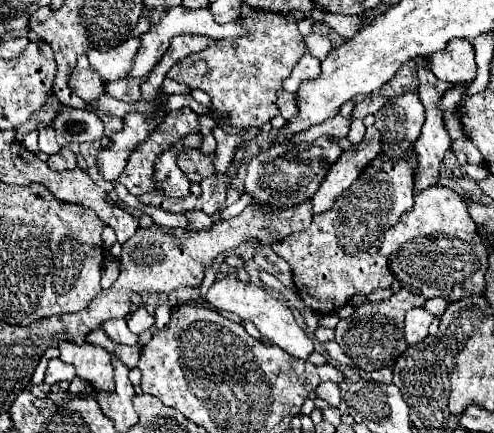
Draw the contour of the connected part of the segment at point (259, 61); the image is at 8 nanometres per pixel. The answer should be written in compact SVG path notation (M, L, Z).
M241 4L241 16L235 22L247 28L245 36L219 40L215 46L189 54L173 64L167 78L187 84L191 90L199 88L207 92L213 100L213 108L223 114L231 126L261 128L279 114L277 96L283 92L283 80L291 76L293 66L309 48L293 16L287 18Z

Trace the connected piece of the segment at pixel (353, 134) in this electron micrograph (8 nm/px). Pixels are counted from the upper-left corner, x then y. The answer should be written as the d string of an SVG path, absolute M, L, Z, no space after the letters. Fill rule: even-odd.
M351 118L347 140L349 140L351 144L359 144L359 142L363 140L363 136L365 136L365 126L363 126L363 122L357 120L357 118Z

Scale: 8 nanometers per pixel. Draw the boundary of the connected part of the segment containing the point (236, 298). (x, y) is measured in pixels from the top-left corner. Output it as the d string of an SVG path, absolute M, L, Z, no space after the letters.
M227 276L227 278L217 278L213 282L213 286L207 292L207 302L217 308L217 310L225 310L225 312L233 312L237 314L241 320L249 320L255 324L255 328L263 334L263 338L267 338L269 342L277 344L279 348L283 348L285 352L289 352L295 358L303 358L307 360L307 356L313 352L313 342L311 338L307 338L307 334L297 326L291 310L281 304L279 300L275 300L273 296L269 296L263 288L255 286L253 282L245 284L235 276Z

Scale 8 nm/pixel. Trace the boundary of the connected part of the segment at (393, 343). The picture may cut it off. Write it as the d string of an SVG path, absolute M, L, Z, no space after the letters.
M401 288L401 292L393 294L387 302L369 302L369 304L357 306L351 320L339 320L339 324L335 328L335 340L343 348L343 352L347 356L351 356L355 360L355 364L365 372L393 366L395 360L409 346L405 342L405 336L403 336L405 312L415 308L415 306L423 306L425 300L427 298L423 298L419 294L411 294L405 288Z

